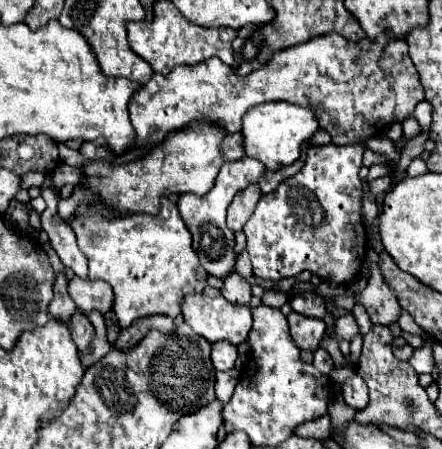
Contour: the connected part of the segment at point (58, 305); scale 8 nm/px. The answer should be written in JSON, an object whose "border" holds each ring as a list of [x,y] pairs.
{"border":[[[66,272],[56,274],[56,282],[54,282],[54,298],[48,306],[48,312],[64,322],[68,322],[68,318],[76,312],[76,304],[72,302],[70,294],[68,294],[68,278]]]}

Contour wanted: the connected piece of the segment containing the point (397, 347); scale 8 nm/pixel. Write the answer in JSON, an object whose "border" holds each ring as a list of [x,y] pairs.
{"border":[[[394,338],[390,346],[392,346],[392,352],[398,360],[408,360],[412,356],[412,350],[414,350],[410,344],[404,342],[404,338]]]}

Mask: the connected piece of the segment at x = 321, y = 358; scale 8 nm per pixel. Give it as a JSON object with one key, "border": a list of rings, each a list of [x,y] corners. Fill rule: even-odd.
{"border":[[[319,347],[313,352],[313,366],[320,373],[329,375],[334,369],[334,362],[327,351]]]}

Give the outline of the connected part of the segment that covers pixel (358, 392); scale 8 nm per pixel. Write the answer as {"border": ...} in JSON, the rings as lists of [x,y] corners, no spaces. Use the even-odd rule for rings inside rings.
{"border":[[[354,376],[344,382],[344,400],[354,410],[364,410],[368,406],[368,386],[360,376]]]}

